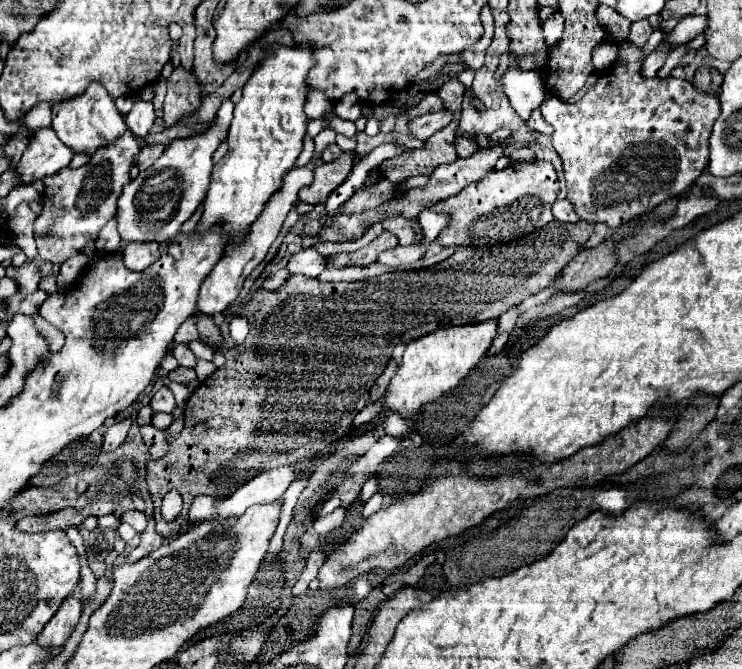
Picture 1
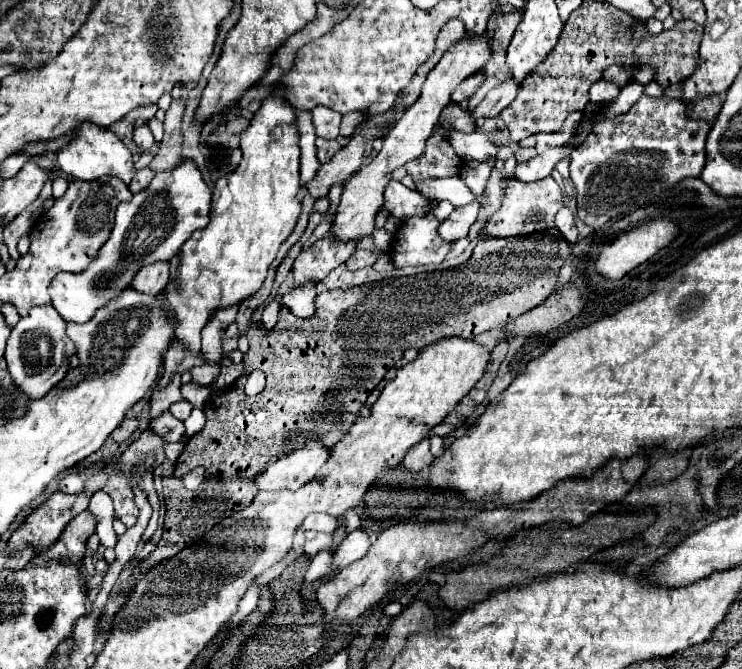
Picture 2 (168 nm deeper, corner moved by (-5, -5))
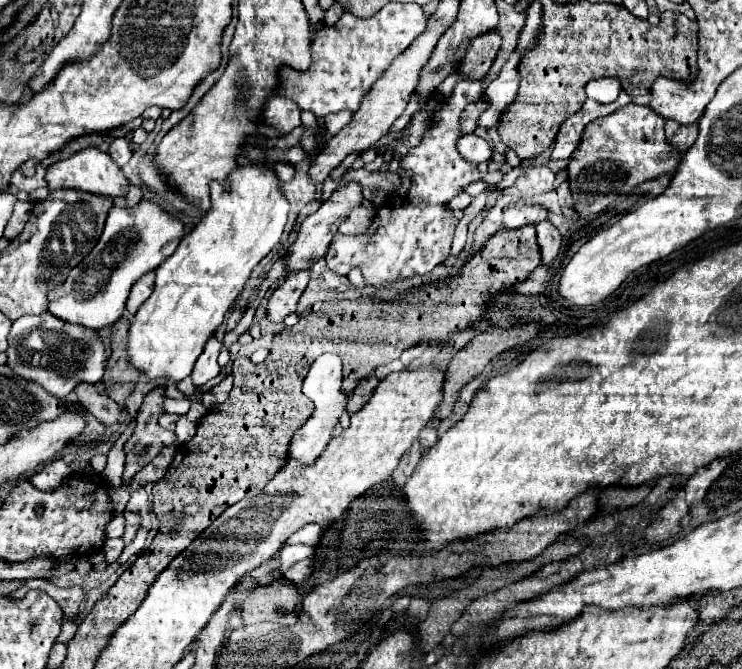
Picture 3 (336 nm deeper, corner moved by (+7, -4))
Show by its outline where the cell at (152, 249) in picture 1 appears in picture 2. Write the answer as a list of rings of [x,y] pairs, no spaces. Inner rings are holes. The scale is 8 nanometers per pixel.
[[[168,261],[148,265],[148,267],[140,269],[140,273],[136,273],[136,277],[132,281],[132,287],[140,293],[146,293],[146,295],[158,295],[160,291],[166,289],[166,285],[170,281],[168,269],[170,269]]]

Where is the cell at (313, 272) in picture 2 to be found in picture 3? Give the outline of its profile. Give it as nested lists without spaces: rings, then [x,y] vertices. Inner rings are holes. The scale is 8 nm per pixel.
[[[308,272],[286,274],[282,284],[272,292],[268,300],[268,314],[272,322],[282,322],[290,312],[296,312],[296,304],[308,284]]]

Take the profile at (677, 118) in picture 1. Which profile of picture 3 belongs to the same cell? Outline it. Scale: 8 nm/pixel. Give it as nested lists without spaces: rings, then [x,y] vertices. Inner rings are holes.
[[[628,104],[590,122],[566,166],[578,218],[596,218],[618,196],[632,192],[642,182],[660,174],[674,174],[680,158],[678,146],[670,144],[664,136],[664,118],[650,106]]]

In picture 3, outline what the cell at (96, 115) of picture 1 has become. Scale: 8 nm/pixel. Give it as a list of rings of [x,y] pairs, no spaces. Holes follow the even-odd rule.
[[[88,146],[76,154],[72,154],[68,160],[60,160],[52,164],[46,170],[46,182],[48,188],[78,188],[92,194],[108,194],[108,196],[124,196],[128,192],[128,180],[120,166],[108,156],[108,152],[102,152],[96,146]]]

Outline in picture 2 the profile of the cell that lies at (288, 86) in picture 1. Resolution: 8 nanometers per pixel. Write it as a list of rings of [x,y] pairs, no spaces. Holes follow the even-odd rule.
[[[280,87],[272,93],[272,97],[262,101],[262,107],[250,121],[250,127],[240,135],[240,149],[242,161],[238,169],[234,173],[226,173],[216,181],[208,227],[192,233],[192,237],[182,245],[174,289],[168,289],[166,293],[170,321],[174,327],[172,339],[196,355],[200,353],[200,331],[216,313],[216,309],[238,305],[258,293],[266,279],[270,263],[276,259],[280,245],[294,231],[302,213],[302,205],[296,199],[300,191],[300,147],[298,131],[294,125],[294,107],[284,101]]]

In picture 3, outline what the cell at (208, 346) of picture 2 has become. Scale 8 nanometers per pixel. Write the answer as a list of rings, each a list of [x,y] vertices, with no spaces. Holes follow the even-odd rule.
[[[210,336],[208,342],[206,342],[204,352],[200,354],[200,358],[196,360],[196,366],[192,370],[192,380],[194,380],[196,386],[204,386],[208,380],[212,380],[214,376],[218,376],[220,366],[216,362],[216,358],[218,358],[220,348],[222,348],[222,344],[218,342],[218,338]]]

